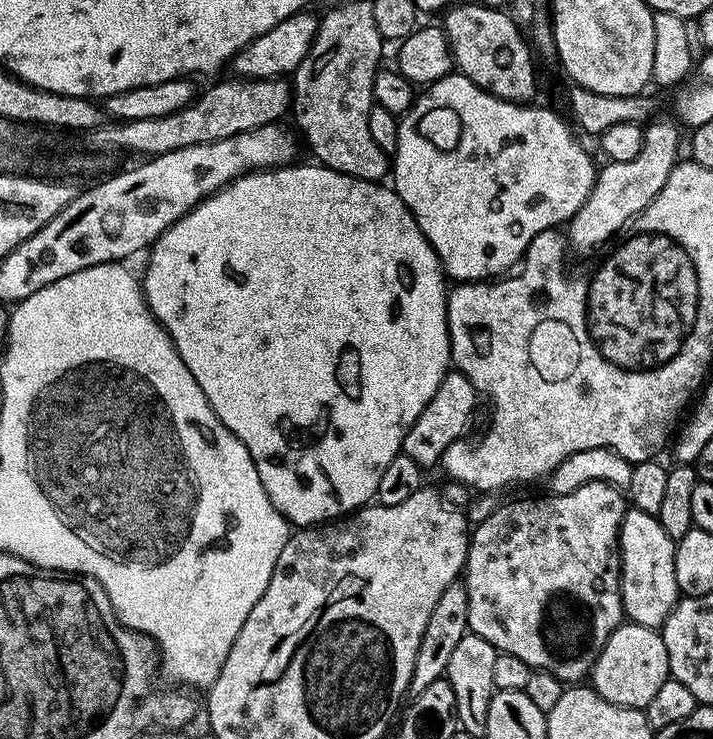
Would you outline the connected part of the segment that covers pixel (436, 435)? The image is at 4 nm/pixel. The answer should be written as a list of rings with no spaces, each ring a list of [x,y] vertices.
[[[455,370],[445,372],[442,382],[438,382],[438,390],[434,390],[434,398],[430,398],[426,410],[422,410],[414,426],[410,426],[404,439],[403,455],[414,458],[414,462],[418,462],[422,470],[428,470],[435,464],[437,467],[443,461],[444,451],[467,433],[464,431],[472,420],[476,399],[478,399],[478,393],[470,382],[470,378],[466,378],[466,374]]]

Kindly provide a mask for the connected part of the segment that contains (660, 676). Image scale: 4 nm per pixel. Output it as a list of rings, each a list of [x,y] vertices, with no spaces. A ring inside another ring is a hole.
[[[622,622],[614,634],[610,634],[606,646],[602,646],[598,658],[592,664],[590,686],[606,702],[642,710],[662,687],[662,682],[669,679],[666,642],[659,631],[641,624]]]

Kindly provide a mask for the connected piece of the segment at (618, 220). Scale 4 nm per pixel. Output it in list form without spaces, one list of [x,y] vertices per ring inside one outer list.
[[[656,118],[644,128],[644,141],[642,150],[630,162],[618,162],[613,160],[605,163],[605,168],[601,167],[596,174],[596,181],[582,206],[573,214],[571,220],[566,225],[566,235],[570,241],[571,247],[580,252],[592,252],[595,248],[600,248],[615,232],[623,233],[631,225],[636,216],[654,202],[654,198],[666,186],[666,178],[670,178],[670,170],[678,163],[676,156],[680,152],[680,132],[682,128],[675,119],[660,120]]]

